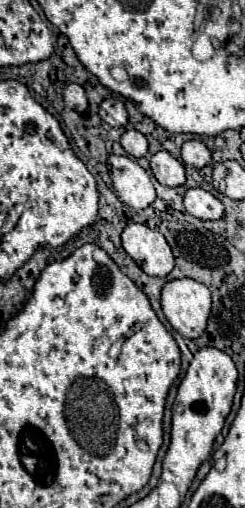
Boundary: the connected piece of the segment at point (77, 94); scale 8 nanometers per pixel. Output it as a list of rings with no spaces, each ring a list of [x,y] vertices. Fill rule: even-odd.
[[[68,84],[64,88],[64,102],[68,108],[76,110],[76,112],[86,112],[88,108],[88,100],[86,100],[86,92],[80,84]]]

